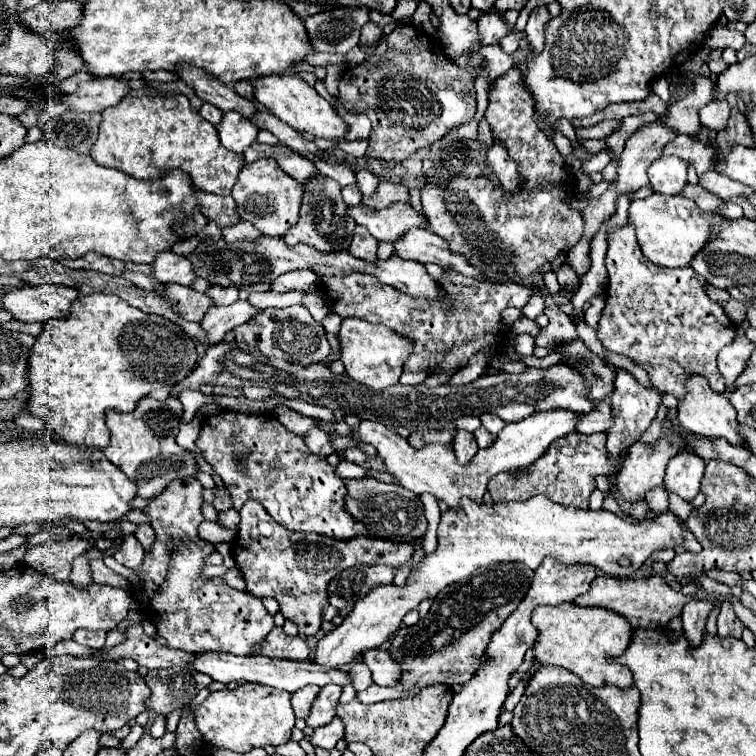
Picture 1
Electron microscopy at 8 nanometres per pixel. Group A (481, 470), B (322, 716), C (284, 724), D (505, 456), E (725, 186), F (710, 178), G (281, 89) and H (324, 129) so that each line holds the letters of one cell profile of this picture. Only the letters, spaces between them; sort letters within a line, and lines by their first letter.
A D
B
C
E F
G H

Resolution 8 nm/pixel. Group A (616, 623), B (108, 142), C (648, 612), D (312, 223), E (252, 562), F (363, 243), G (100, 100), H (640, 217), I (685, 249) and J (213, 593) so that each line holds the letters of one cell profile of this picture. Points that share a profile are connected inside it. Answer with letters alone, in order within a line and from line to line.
A
B
C
D
E
F
G
H I
J

